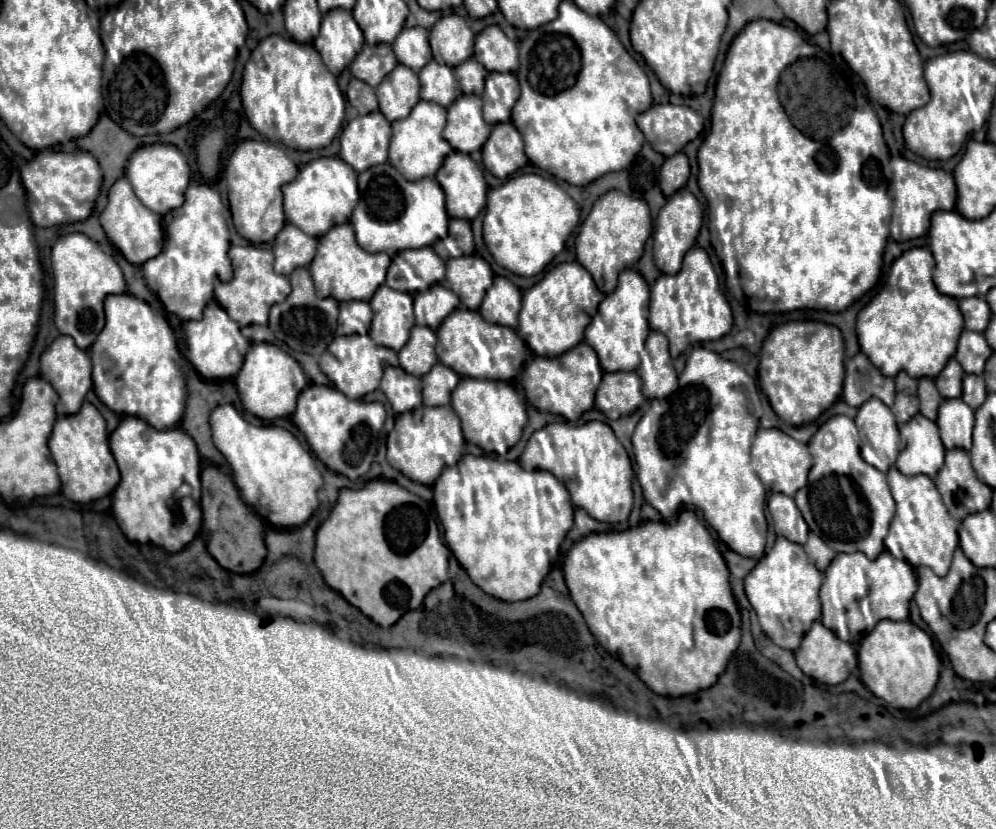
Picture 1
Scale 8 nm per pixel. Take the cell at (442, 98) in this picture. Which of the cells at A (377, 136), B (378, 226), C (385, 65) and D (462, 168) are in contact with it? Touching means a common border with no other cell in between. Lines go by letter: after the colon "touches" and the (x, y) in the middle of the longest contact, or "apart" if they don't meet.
A: apart
B: apart
C: apart
D: apart

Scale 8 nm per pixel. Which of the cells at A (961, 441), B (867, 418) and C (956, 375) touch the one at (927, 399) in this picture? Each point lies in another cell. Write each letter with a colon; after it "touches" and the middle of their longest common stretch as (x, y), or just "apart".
A: touches (938, 409)
B: apart
C: touches (937, 389)

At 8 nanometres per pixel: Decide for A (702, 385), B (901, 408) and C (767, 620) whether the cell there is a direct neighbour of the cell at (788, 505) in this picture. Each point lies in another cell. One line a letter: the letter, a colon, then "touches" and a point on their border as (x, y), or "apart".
A: touches (765, 507)
B: apart
C: touches (788, 539)

